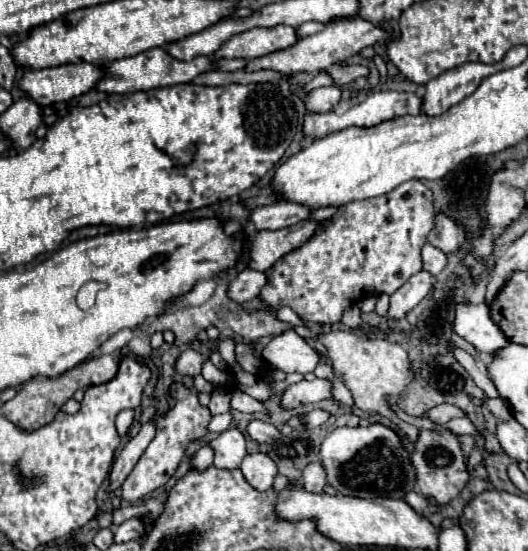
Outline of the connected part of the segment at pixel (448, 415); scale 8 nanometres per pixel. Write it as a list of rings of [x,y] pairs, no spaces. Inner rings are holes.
[[[448,403],[438,405],[438,407],[434,407],[434,409],[430,409],[430,411],[426,413],[426,417],[430,417],[430,419],[436,421],[436,423],[446,423],[448,419],[452,419],[452,417],[460,417],[460,415],[464,415],[464,413],[462,413],[458,407],[448,405]]]

